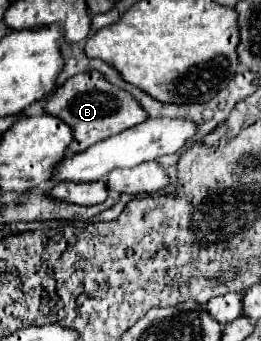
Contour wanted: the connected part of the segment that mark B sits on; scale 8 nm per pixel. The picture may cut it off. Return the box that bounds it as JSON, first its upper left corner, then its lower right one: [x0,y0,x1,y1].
[44,71,148,155]

